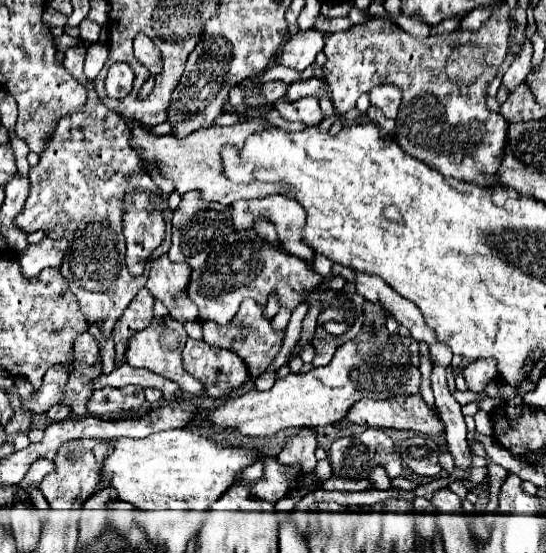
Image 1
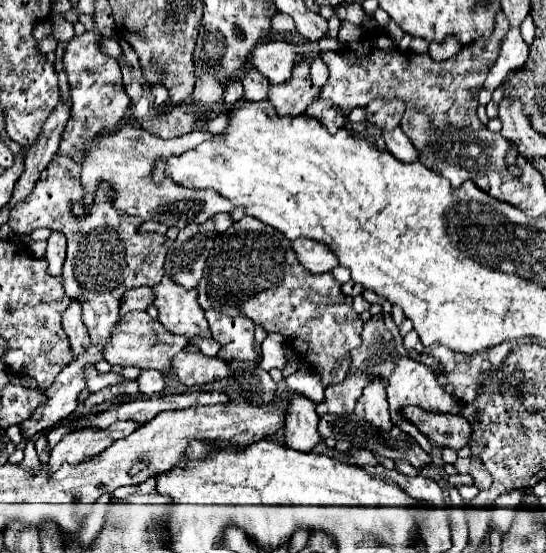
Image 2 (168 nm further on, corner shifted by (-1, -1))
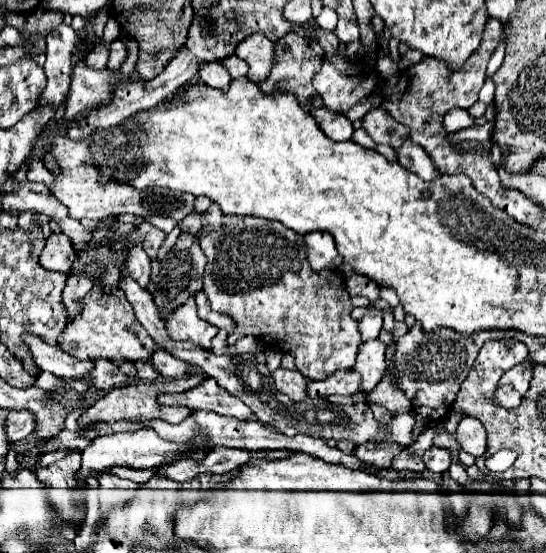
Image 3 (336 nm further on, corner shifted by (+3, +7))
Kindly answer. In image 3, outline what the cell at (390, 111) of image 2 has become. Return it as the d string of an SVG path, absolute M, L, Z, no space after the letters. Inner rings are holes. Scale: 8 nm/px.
M372 108L362 118L362 128L374 138L376 144L388 144L392 148L398 148L408 138L408 128L396 122L384 108Z

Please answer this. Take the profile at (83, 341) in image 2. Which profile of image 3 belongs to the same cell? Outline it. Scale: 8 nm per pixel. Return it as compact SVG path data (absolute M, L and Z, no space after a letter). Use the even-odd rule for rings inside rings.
M70 274L66 280L66 288L62 292L62 302L68 310L68 316L78 316L82 312L82 298L94 288L92 280L84 274Z

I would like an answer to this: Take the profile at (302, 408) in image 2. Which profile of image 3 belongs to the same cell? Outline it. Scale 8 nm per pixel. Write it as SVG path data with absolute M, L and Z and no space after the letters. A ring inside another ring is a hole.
M278 368L274 374L272 374L274 382L276 382L276 388L286 394L290 400L294 402L302 402L306 396L308 396L308 380L304 380L304 376L300 376L300 372L296 370L284 370L284 368Z

